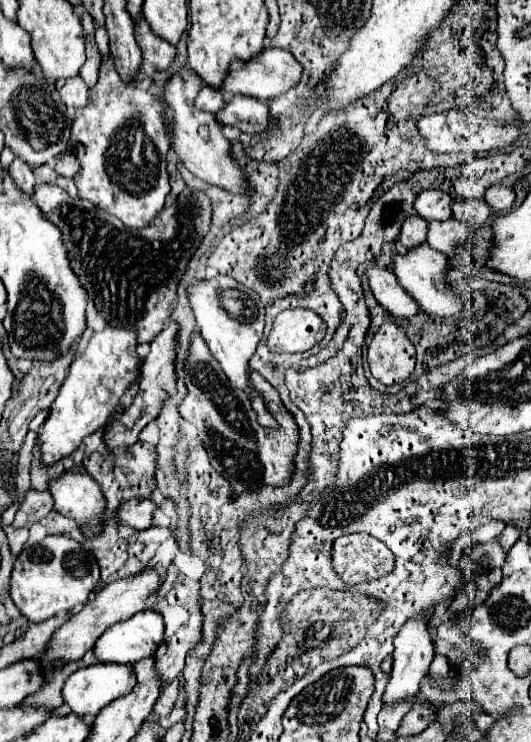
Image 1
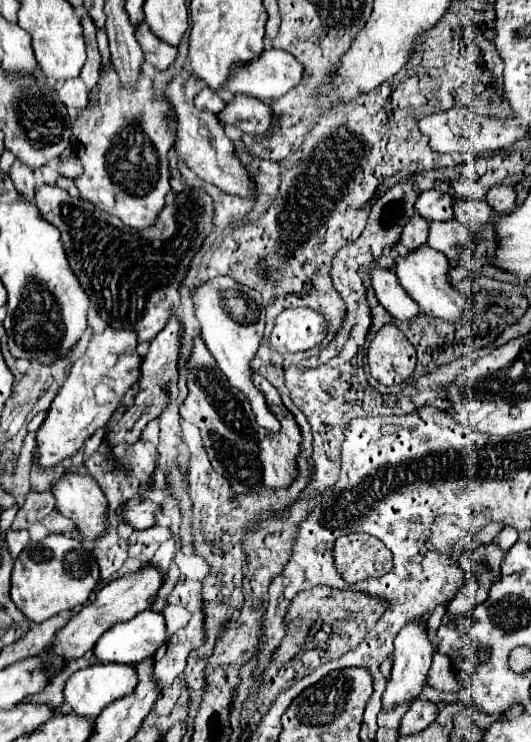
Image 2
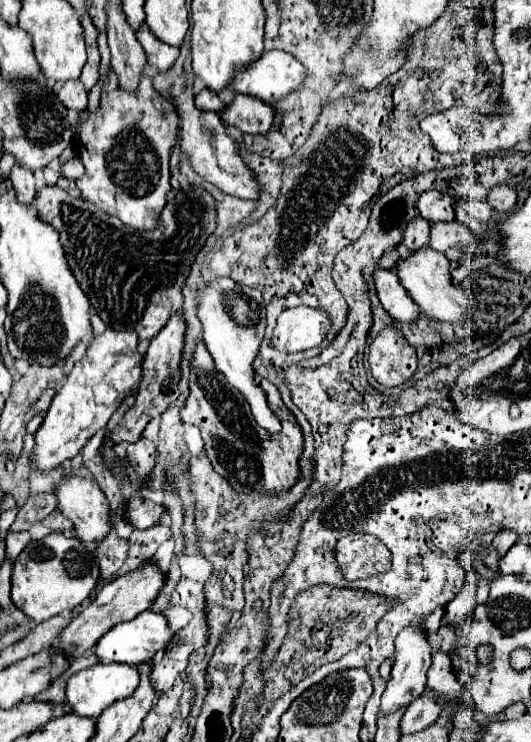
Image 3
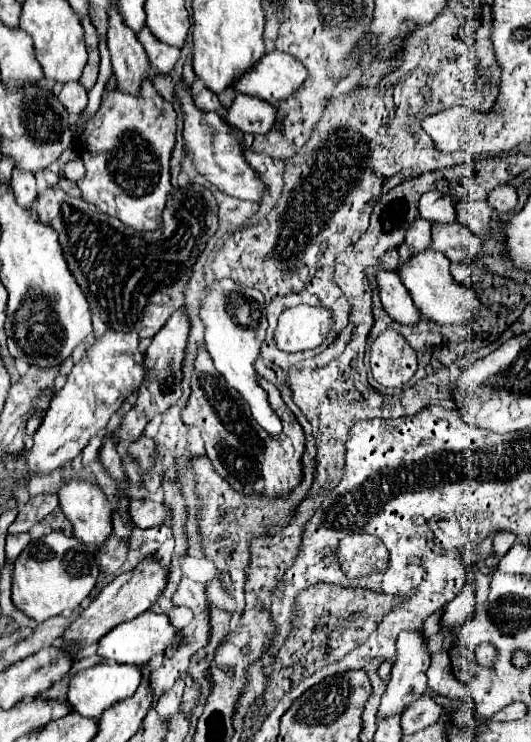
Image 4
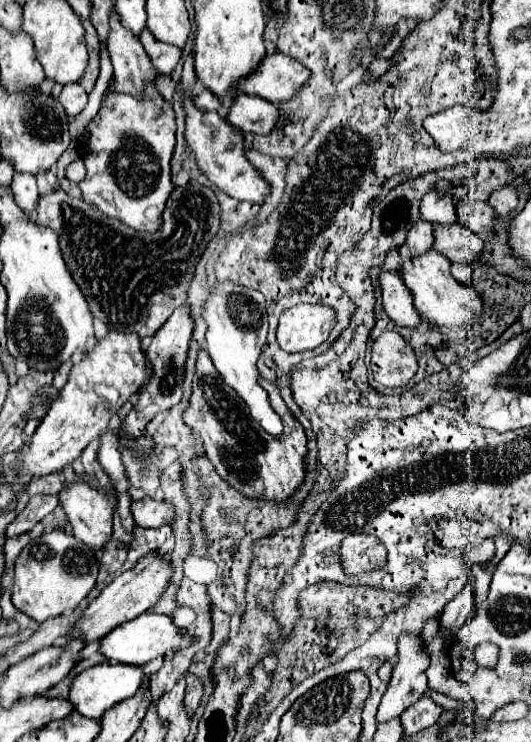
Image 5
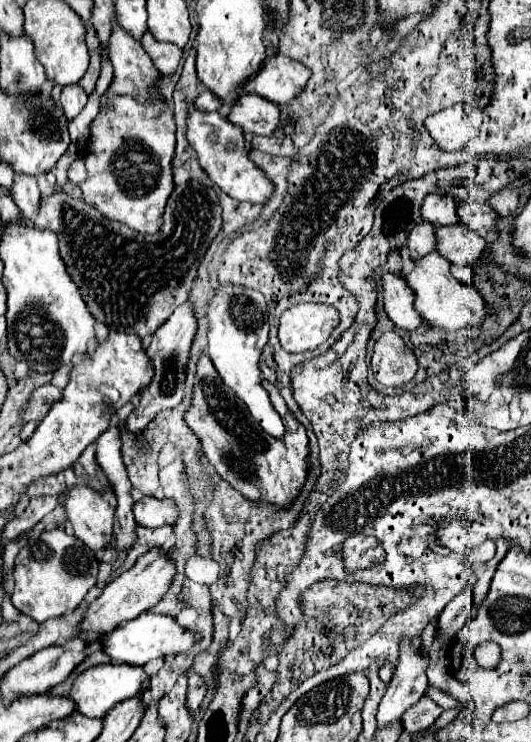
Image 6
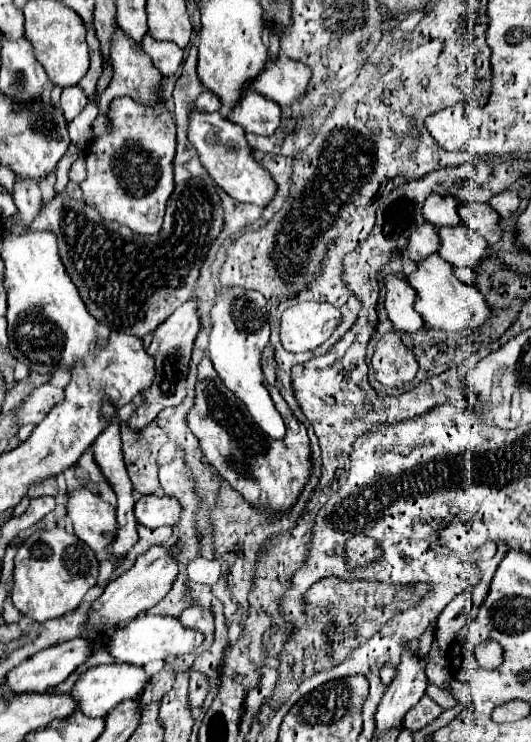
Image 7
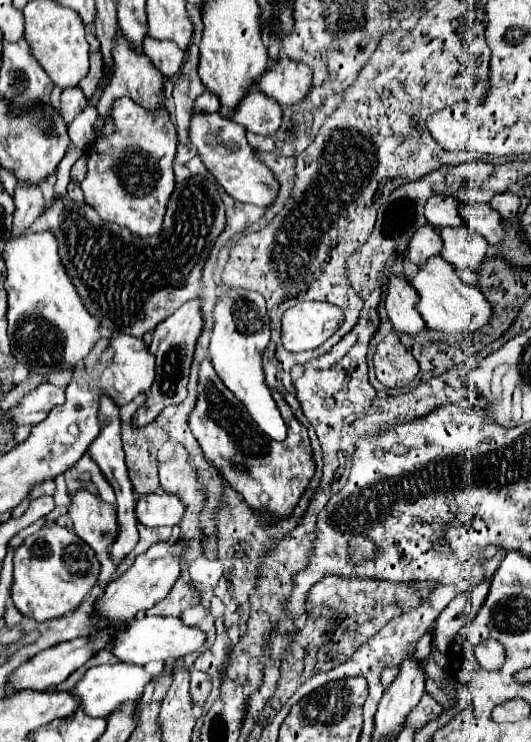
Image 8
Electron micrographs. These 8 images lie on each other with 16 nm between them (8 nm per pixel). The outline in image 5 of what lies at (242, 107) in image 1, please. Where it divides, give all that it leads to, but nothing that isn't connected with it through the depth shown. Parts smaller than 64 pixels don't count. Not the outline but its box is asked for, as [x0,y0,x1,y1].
[226,94,278,134]

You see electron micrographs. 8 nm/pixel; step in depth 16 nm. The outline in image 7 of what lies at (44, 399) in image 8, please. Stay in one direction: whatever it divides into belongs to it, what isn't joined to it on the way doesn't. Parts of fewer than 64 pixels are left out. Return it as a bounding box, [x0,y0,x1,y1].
[18,384,64,424]

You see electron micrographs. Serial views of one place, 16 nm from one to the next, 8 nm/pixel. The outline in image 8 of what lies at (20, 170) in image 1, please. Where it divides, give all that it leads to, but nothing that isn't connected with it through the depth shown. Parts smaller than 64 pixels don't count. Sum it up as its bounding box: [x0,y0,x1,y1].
[14,182,44,228]

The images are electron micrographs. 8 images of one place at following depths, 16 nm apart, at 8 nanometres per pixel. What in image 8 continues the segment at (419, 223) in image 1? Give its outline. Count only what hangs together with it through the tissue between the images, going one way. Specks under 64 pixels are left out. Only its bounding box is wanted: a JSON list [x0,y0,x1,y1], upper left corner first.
[408,224,440,264]

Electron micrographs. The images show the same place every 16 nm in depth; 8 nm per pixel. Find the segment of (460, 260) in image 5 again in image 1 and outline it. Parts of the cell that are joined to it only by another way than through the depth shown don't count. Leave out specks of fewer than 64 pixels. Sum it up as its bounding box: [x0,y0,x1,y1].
[426,218,468,256]

